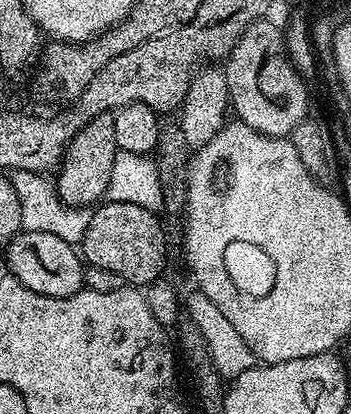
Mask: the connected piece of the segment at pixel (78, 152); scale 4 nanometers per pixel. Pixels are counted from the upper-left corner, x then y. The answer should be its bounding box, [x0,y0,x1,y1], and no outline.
[56,112,118,208]

